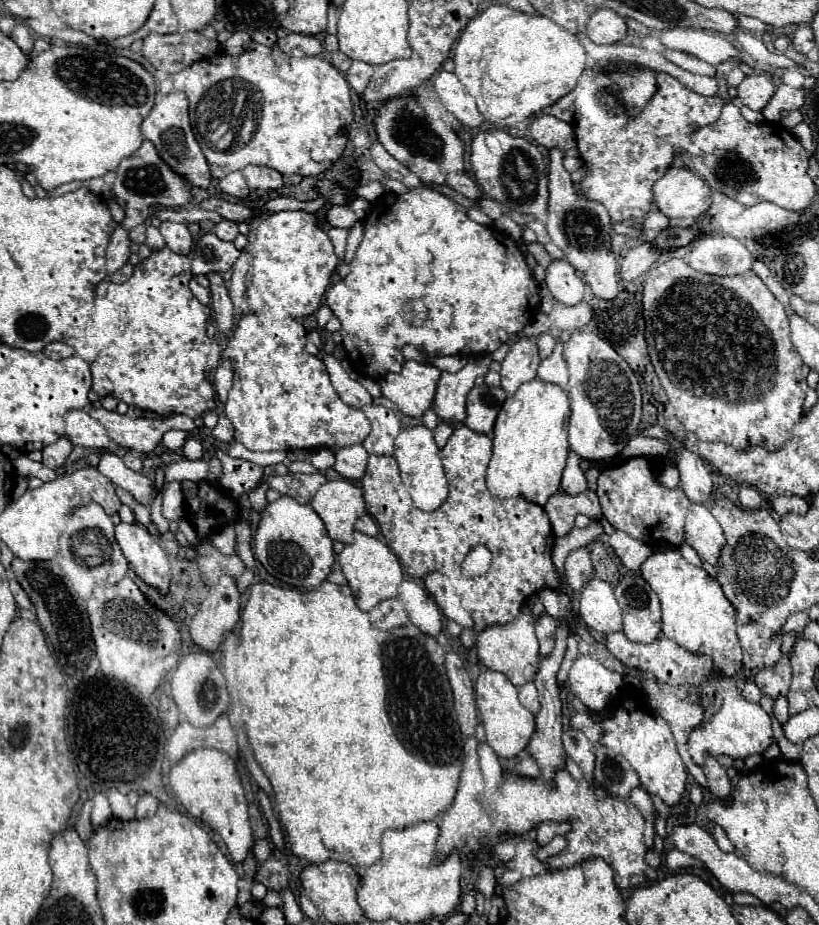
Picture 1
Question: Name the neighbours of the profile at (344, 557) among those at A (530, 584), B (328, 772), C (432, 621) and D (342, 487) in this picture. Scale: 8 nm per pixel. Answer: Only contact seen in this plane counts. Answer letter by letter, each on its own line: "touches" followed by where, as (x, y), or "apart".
A: touches (394, 553)
B: touches (373, 606)
C: touches (399, 586)
D: touches (353, 539)

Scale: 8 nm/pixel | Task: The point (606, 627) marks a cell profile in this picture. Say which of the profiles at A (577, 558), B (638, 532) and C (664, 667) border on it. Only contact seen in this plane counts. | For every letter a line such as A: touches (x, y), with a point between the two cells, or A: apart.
A: touches (585, 584)
B: apart
C: touches (612, 631)

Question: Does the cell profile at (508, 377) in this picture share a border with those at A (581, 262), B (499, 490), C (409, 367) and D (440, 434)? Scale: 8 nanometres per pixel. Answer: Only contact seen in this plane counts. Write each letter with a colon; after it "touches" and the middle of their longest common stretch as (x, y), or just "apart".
A: apart
B: touches (521, 384)
C: apart
D: apart

